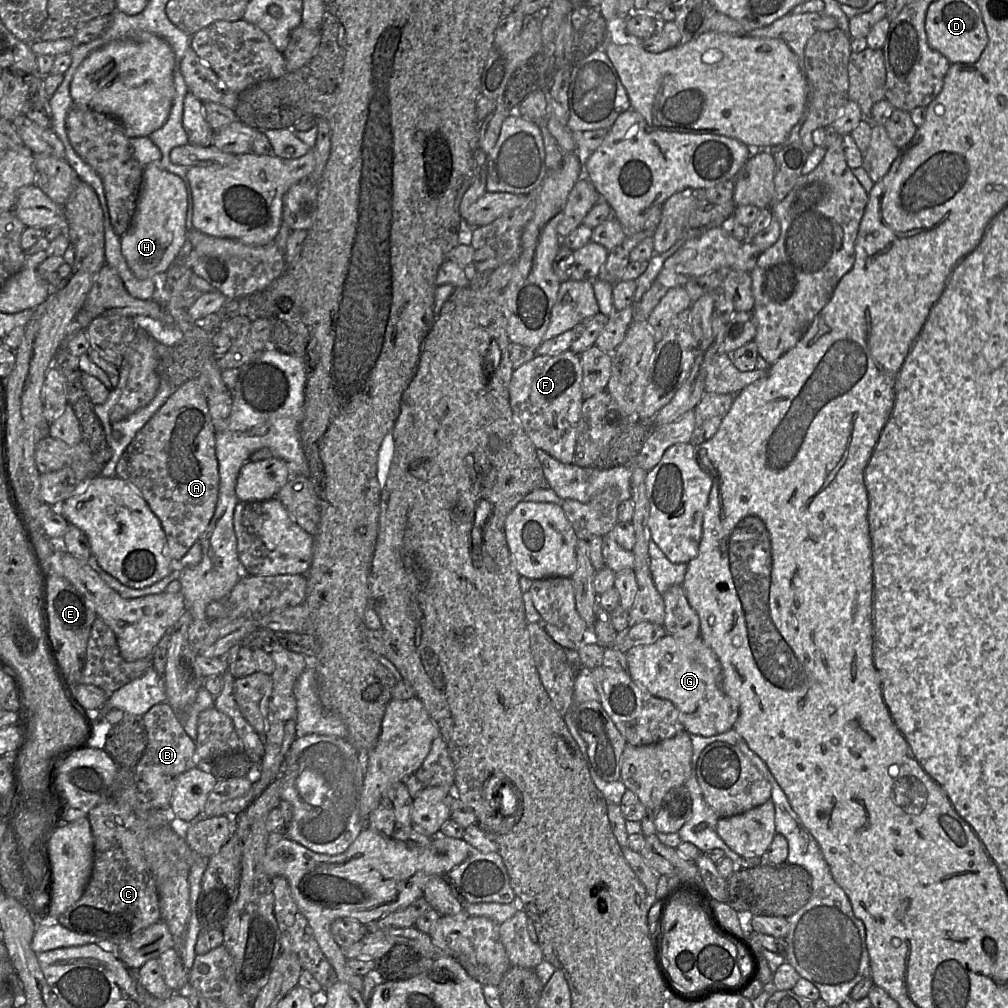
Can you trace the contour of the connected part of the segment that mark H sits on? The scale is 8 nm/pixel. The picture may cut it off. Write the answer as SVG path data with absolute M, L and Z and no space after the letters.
M160 161L144 167L137 206L131 224L121 236L121 251L132 273L138 279L161 278L177 261L187 240L187 192L182 179L160 167Z

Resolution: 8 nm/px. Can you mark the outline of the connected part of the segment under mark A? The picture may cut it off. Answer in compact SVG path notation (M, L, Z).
M199 377L189 379L177 387L164 405L136 434L117 462L116 473L141 494L160 520L166 537L167 554L175 564L195 542L199 541L213 517L219 493L214 425Z

